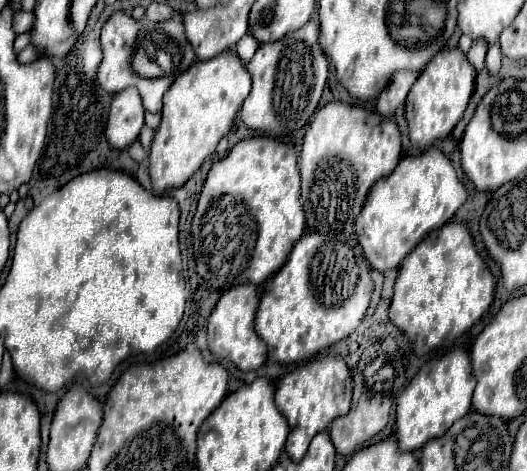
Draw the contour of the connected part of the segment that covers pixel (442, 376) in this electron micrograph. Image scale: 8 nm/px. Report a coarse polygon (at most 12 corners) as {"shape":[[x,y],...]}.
{"shape":[[456,348],[426,362],[396,400],[412,452],[468,414],[476,378]]}

